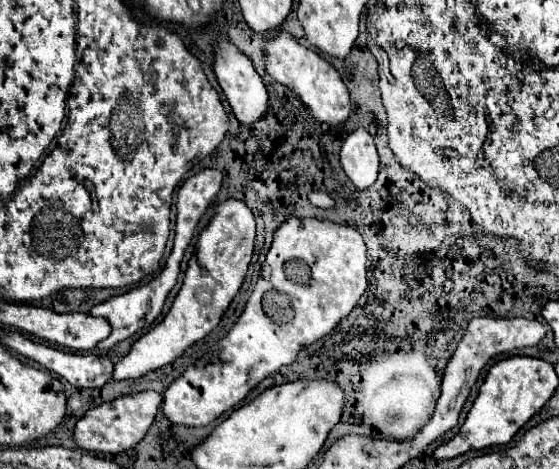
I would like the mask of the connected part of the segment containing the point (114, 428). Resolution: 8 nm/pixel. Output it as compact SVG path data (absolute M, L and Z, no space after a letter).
M141 391L135 395L121 395L111 403L89 409L75 425L75 441L83 451L91 453L121 453L139 443L149 431L157 409L161 405L161 395L157 391Z

